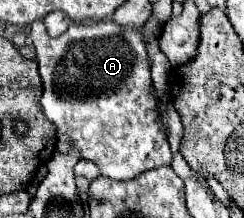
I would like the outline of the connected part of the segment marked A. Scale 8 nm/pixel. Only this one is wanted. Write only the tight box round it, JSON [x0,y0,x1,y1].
[29,21,171,181]

